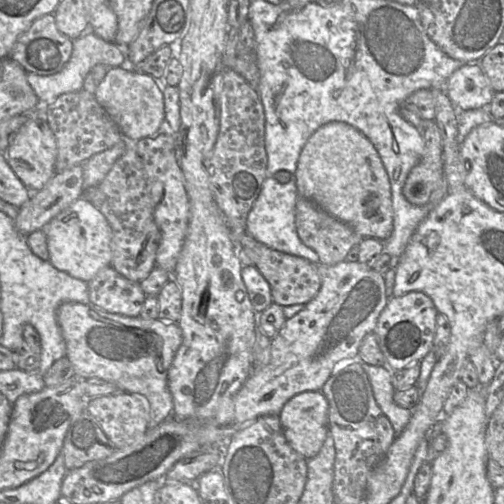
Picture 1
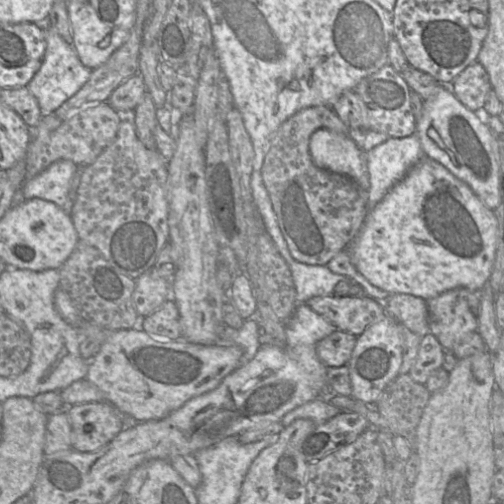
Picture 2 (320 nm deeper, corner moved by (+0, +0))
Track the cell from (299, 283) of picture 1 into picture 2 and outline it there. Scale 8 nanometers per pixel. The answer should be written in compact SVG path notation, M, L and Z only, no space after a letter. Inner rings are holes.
M317 296L305 302L312 310L329 320L336 330L358 337L367 327L385 316L383 307L372 297Z

